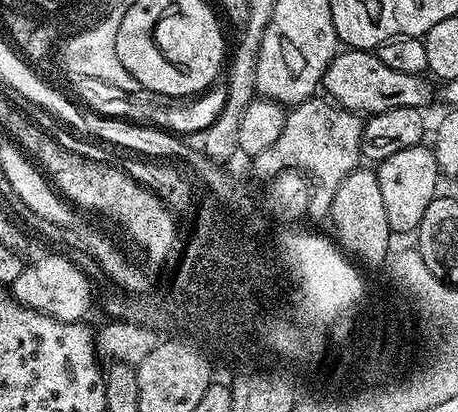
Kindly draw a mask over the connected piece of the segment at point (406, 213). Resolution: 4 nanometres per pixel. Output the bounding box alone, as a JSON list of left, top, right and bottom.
[374,144,442,234]

